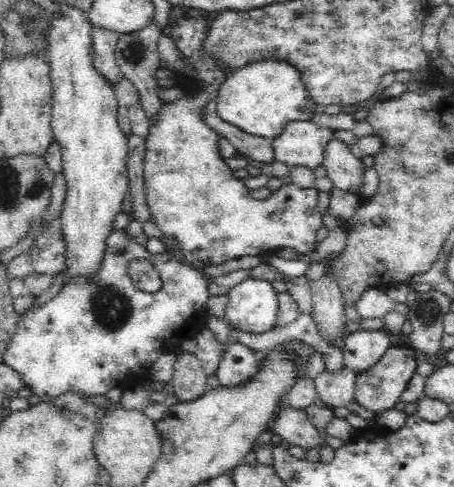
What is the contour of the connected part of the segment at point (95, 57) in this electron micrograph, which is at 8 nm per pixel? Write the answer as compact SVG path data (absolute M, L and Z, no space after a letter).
M92 26L91 64L107 80L107 83L111 84L112 88L125 78L115 60L115 45L120 40L117 33Z

